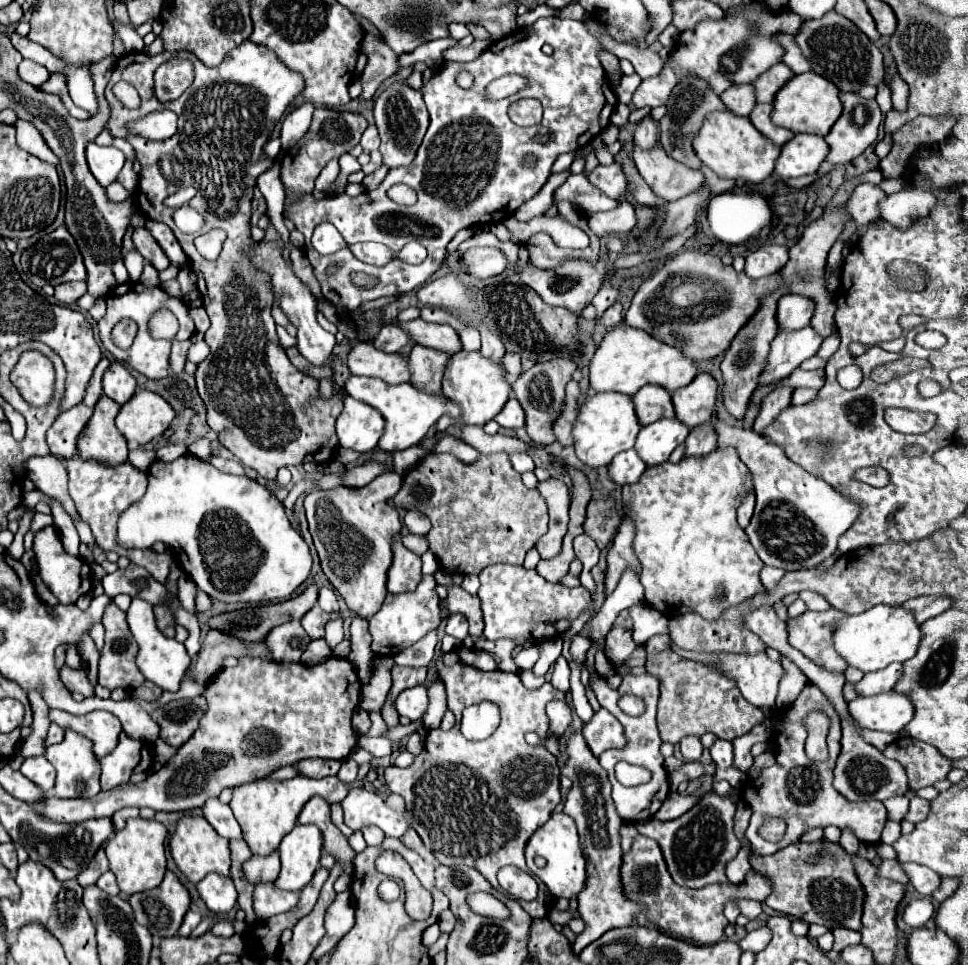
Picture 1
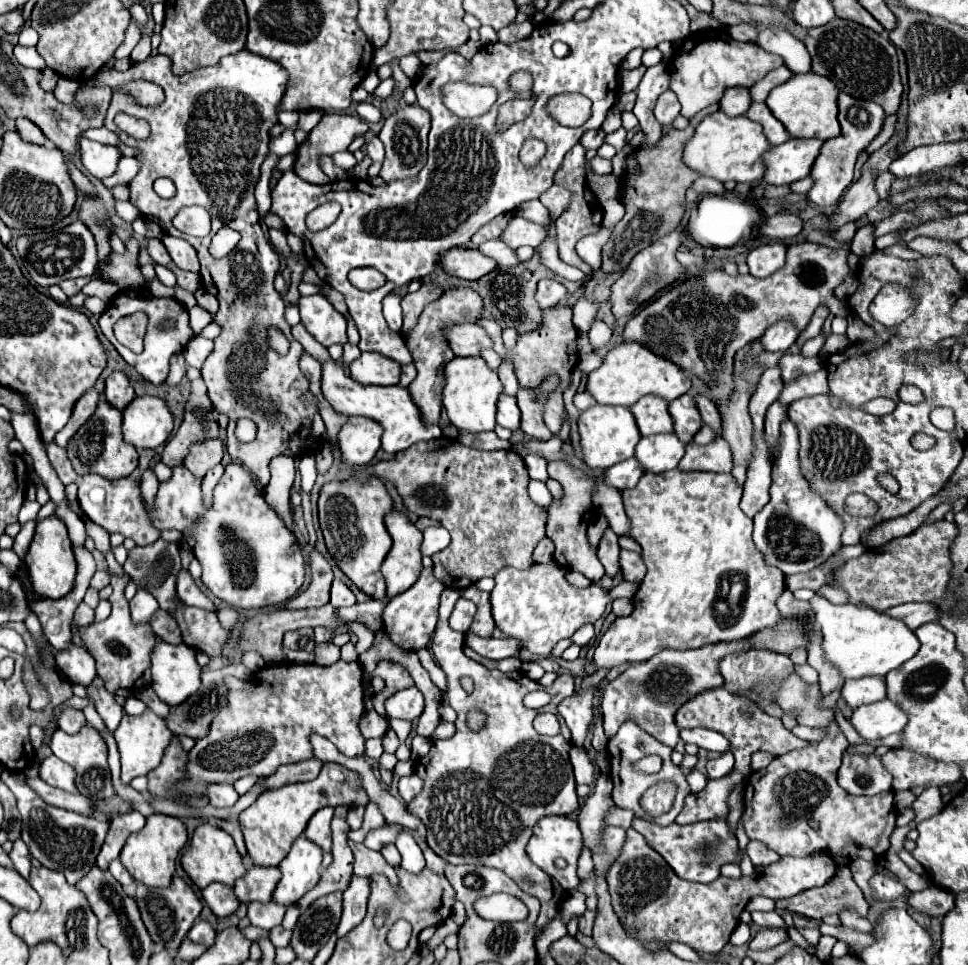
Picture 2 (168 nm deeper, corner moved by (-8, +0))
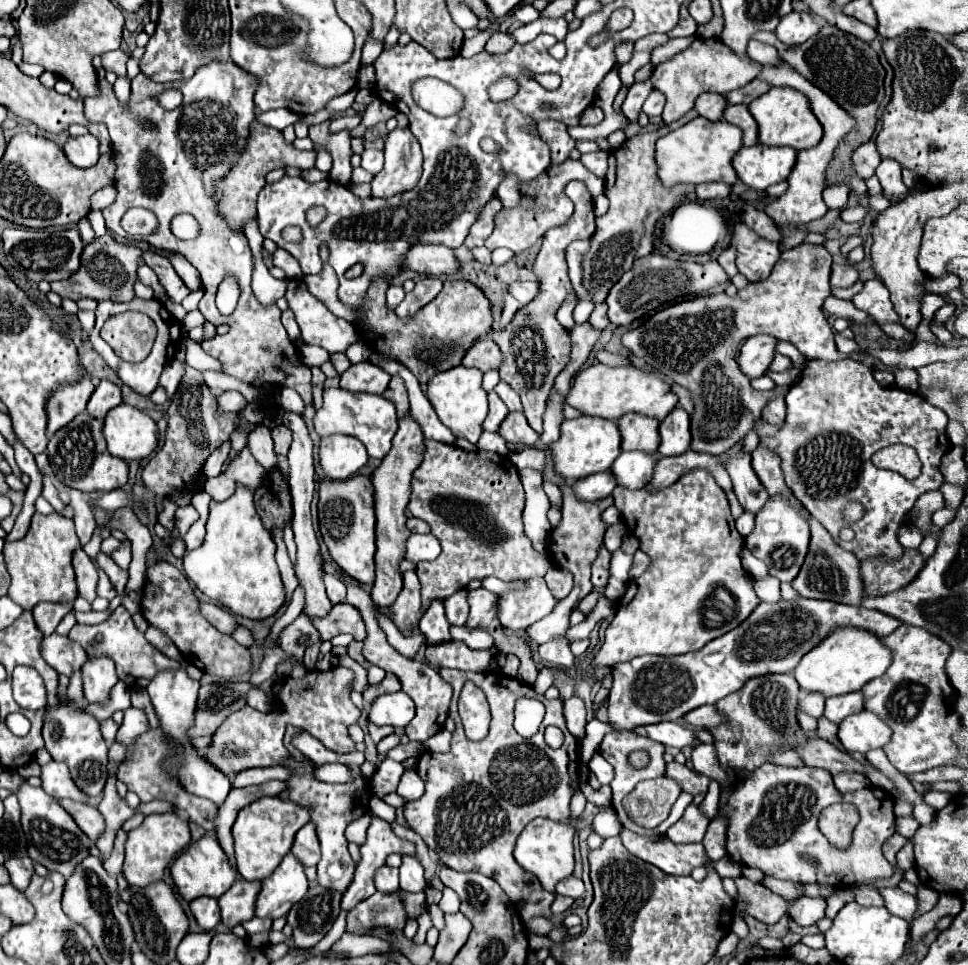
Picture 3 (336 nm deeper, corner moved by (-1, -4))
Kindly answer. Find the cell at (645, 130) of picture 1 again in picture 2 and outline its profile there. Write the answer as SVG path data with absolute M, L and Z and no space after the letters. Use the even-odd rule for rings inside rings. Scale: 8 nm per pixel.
M665 91L659 95L657 105L655 105L655 117L661 125L673 123L673 119L679 115L679 111L681 111L681 107L679 107L679 101L673 91Z

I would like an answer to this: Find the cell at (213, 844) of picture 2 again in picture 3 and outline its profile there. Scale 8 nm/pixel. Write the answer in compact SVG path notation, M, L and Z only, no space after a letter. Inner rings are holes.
M204 835L202 839L190 843L178 857L176 861L172 863L170 867L170 873L172 873L172 879L174 879L174 885L178 887L178 893L186 899L186 901L192 901L196 897L202 897L202 895L208 895L208 897L220 897L222 893L228 891L228 887L240 877L238 869L228 861L226 853L222 851L220 843L216 837L212 835Z

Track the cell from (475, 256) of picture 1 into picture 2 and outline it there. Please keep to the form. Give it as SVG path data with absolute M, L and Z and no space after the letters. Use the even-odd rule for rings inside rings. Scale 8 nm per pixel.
M453 247L445 251L445 255L441 255L439 265L447 275L467 281L475 281L493 271L493 267L497 267L497 263L491 257L485 257L481 251L469 247Z

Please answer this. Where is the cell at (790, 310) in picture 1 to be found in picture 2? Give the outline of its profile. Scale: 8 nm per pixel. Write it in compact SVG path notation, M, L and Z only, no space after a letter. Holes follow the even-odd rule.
M779 321L779 323L775 323L759 339L759 343L763 345L763 349L771 351L771 353L775 353L775 351L785 353L795 341L797 341L797 329L795 329L795 325L791 321Z

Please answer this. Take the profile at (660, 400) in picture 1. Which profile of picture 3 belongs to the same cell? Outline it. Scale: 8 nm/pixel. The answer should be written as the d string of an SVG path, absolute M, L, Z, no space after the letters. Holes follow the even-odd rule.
M626 413L618 419L622 431L622 447L624 451L642 449L642 451L656 451L660 445L658 435L658 419L646 417L640 413Z

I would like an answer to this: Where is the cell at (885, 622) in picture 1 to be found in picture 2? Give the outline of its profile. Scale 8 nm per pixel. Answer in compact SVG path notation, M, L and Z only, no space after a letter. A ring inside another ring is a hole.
M819 591L809 603L815 611L815 623L819 625L823 635L821 649L825 653L825 659L841 671L843 679L861 679L873 675L883 677L919 651L917 637L899 619L873 611L871 607L833 605Z

